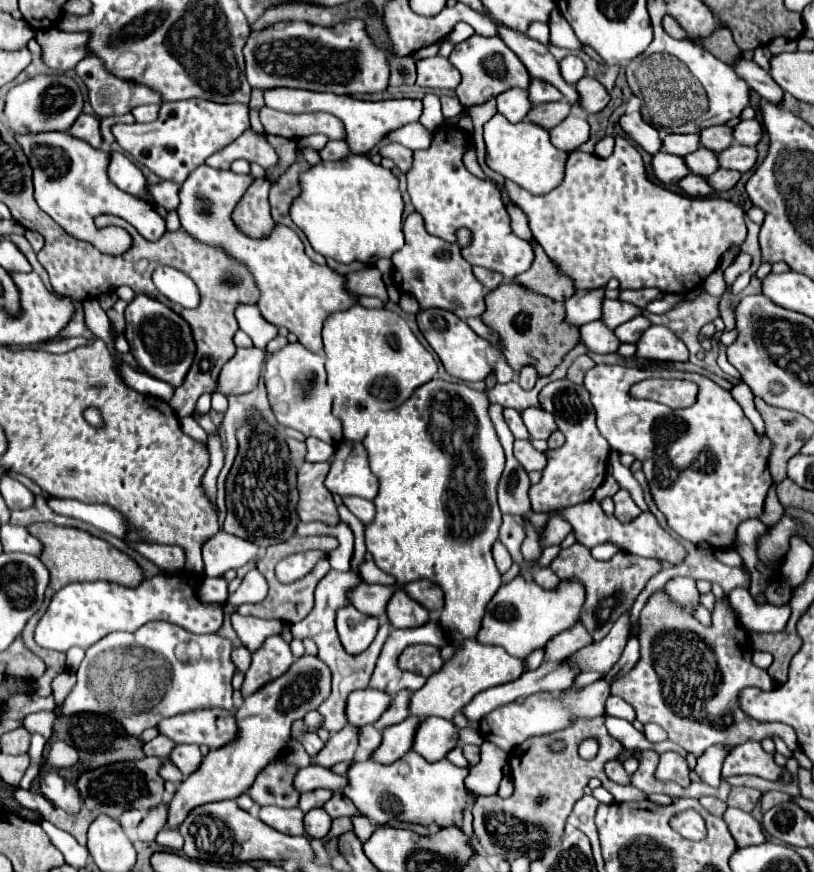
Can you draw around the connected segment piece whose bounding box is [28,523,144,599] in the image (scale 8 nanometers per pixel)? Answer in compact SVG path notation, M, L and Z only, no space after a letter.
M34 523L28 527L30 533L44 543L44 551L40 555L40 561L50 571L50 585L46 589L46 599L52 599L56 591L60 591L68 583L76 581L116 581L126 587L136 587L144 579L144 569L126 553L110 545L108 541L94 537L88 531L76 529L76 527L62 527L56 523Z

